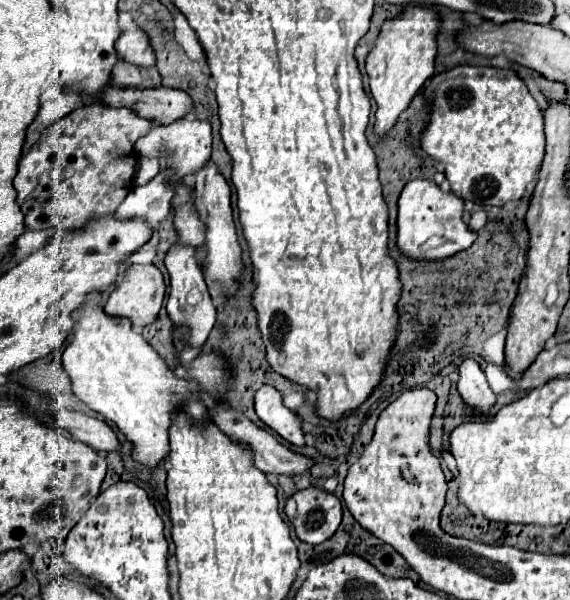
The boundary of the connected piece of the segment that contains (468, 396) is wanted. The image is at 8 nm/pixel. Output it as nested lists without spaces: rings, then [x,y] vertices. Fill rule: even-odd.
[[[466,358],[458,372],[460,372],[458,392],[464,404],[474,412],[482,412],[482,414],[490,412],[490,408],[496,404],[496,394],[490,390],[478,362],[472,358]]]

